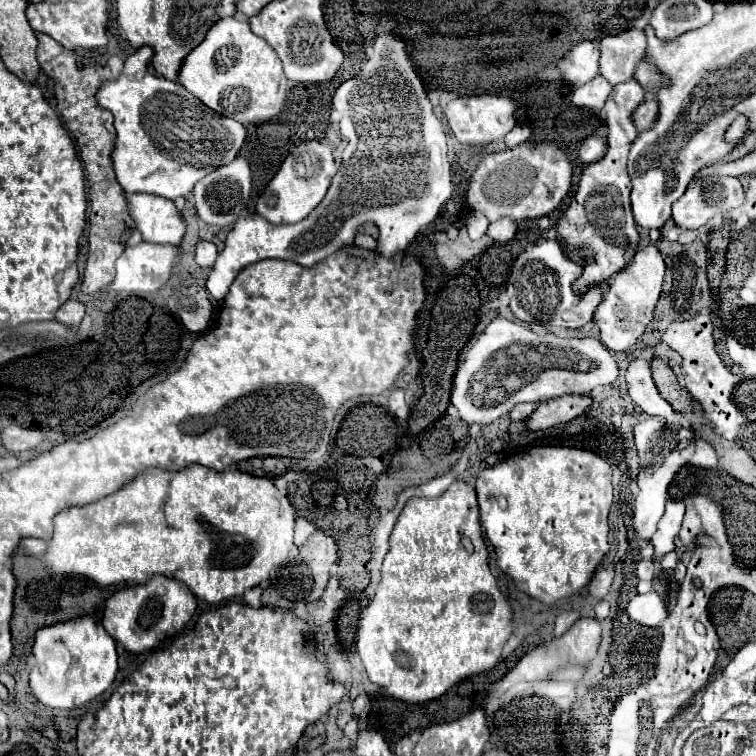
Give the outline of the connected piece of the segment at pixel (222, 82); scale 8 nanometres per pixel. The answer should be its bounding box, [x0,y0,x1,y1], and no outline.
[178,17,288,125]

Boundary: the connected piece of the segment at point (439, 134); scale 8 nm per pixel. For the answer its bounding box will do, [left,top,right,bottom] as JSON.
[206,17,452,301]

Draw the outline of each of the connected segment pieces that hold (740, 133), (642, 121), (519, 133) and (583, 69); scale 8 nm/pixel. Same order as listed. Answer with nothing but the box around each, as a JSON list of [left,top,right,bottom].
[[726,117,748,143],[632,99,656,131],[506,125,532,147],[558,41,598,87]]

